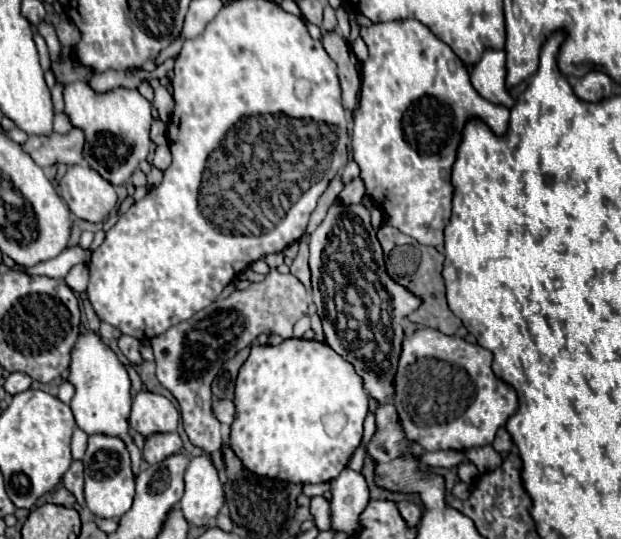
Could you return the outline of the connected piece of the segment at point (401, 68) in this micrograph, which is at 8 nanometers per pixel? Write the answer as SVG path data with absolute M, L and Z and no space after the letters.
M415 19L377 23L361 29L369 47L369 59L363 63L361 101L353 123L353 157L361 167L361 179L367 195L375 199L387 217L387 223L423 245L443 243L443 231L451 219L451 169L463 139L465 123L481 119L495 135L505 135L509 127L509 109L477 95L471 87L465 63Z

